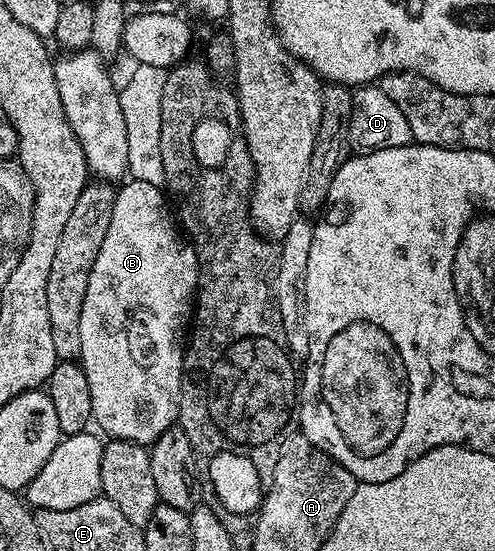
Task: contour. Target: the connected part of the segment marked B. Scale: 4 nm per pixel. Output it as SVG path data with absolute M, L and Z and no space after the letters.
M129 178L116 192L114 213L110 213L110 229L106 229L106 237L102 241L102 249L98 249L98 258L94 260L94 269L90 269L90 285L86 285L86 298L82 301L80 364L90 384L91 409L96 425L115 439L129 440L132 443L149 446L172 427L179 418L179 397L181 379L184 376L184 352L186 350L186 334L194 311L195 292L200 277L200 267L196 263L196 249L186 242L169 204L166 195L159 187L149 181Z

